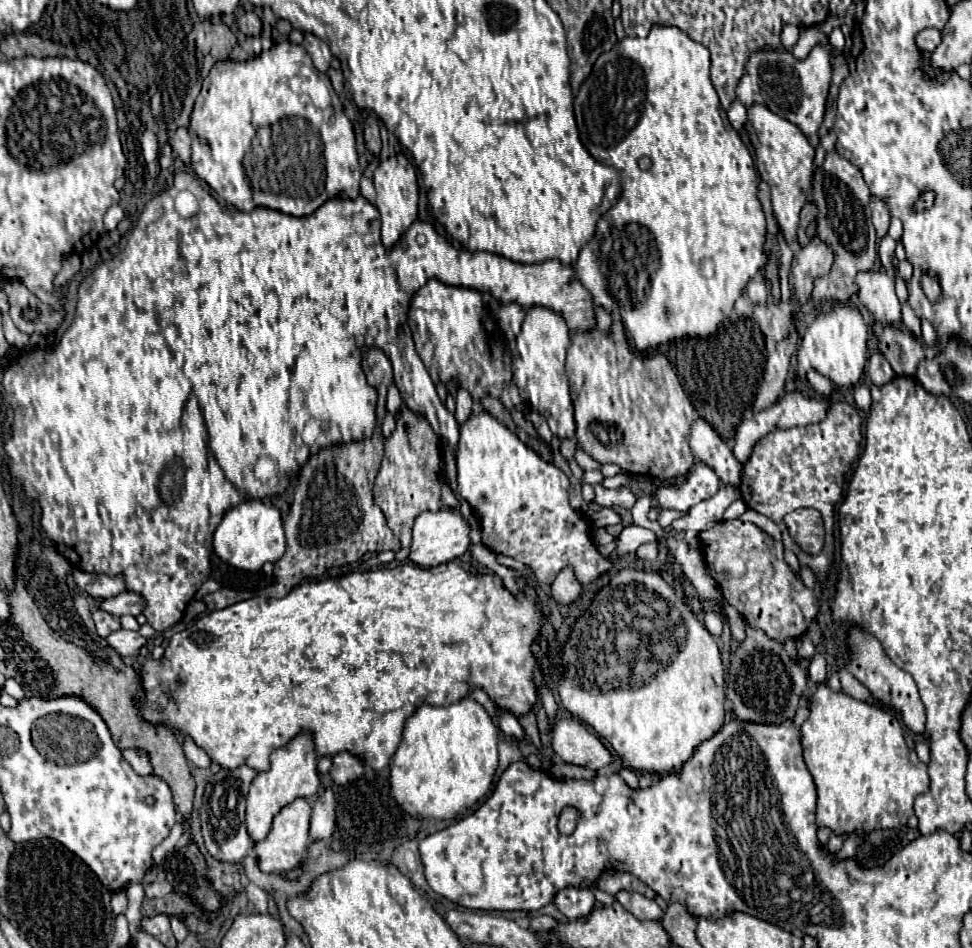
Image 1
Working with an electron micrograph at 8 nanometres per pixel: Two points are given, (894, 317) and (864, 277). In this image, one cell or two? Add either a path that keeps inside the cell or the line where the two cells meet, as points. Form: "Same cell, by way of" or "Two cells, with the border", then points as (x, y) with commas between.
Same cell, by way of (884, 289), (870, 287)

